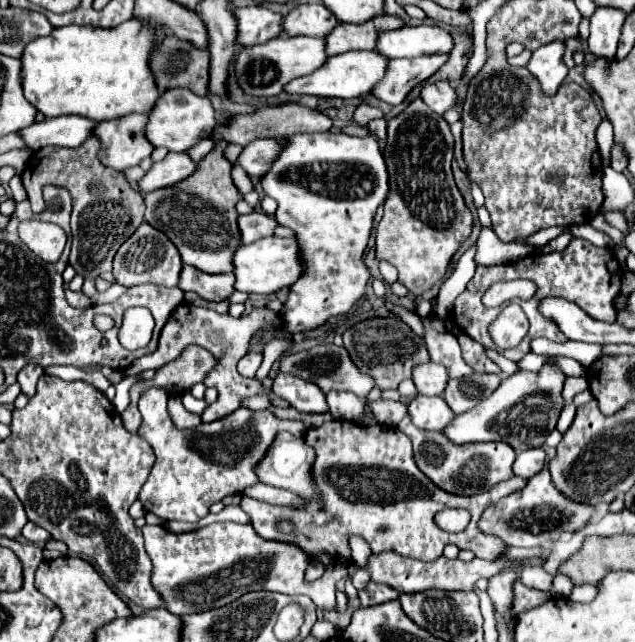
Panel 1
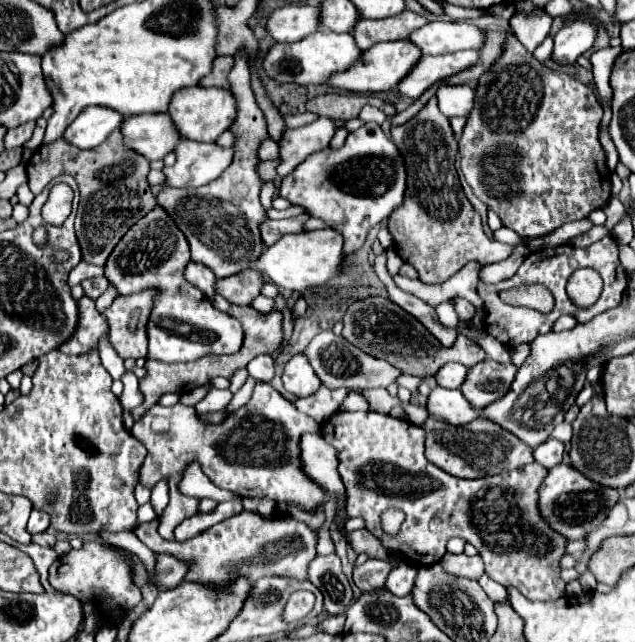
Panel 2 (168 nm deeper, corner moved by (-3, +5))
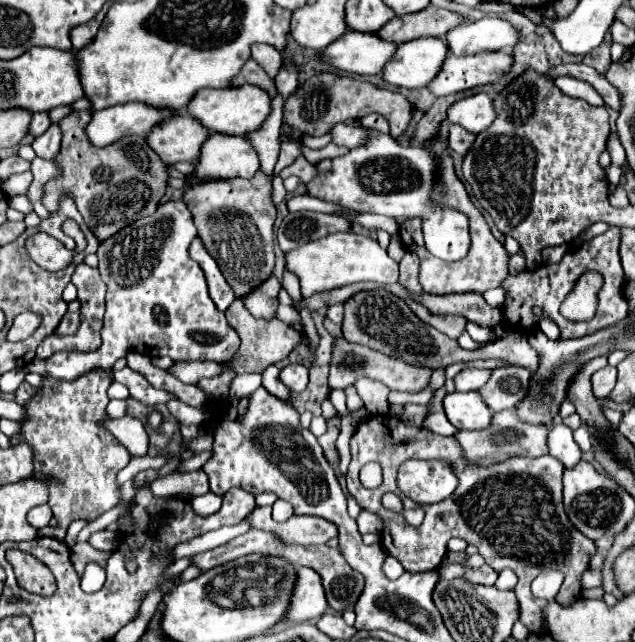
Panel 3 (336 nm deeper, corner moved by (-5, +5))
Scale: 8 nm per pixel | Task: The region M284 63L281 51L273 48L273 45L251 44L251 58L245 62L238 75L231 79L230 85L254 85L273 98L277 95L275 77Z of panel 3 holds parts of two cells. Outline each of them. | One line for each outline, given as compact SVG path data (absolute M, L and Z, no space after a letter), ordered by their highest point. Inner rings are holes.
M251 44L251 59L256 61L272 80L275 80L285 63L281 51L269 44Z
M251 58L245 62L243 68L241 68L240 72L238 72L238 75L233 77L230 82L231 86L245 84L254 85L256 88L266 91L271 98L277 95L275 80L272 80L264 69L259 67L256 61Z

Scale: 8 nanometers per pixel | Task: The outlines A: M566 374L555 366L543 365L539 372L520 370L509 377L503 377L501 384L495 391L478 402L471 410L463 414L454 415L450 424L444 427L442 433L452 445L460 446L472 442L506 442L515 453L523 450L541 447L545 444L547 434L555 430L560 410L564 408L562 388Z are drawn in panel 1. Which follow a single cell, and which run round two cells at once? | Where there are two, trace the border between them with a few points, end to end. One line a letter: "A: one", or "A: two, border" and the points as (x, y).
A: one

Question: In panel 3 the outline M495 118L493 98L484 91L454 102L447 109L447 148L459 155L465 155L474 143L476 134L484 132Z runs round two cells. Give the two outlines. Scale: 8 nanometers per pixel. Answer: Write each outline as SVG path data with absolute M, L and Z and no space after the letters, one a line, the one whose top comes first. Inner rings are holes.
M484 91L464 97L447 109L449 124L462 125L474 134L484 132L496 118L493 98Z
M449 124L447 148L463 156L470 149L475 138L476 134L467 131L462 125Z

